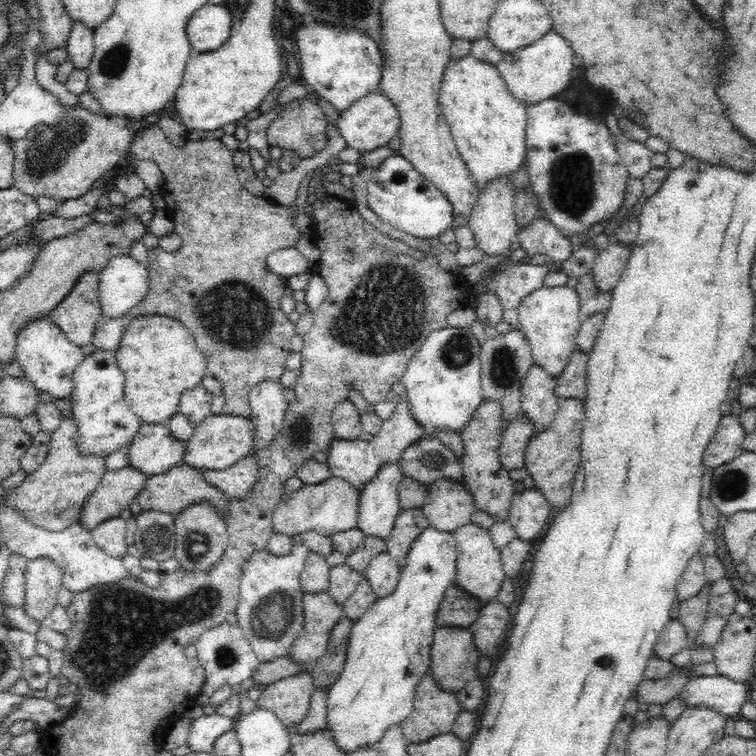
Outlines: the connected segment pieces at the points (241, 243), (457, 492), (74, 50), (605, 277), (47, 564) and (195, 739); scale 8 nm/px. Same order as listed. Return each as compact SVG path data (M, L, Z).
M158 123L146 124L143 128L136 132L133 137L133 141L129 146L129 151L132 156L137 160L150 160L156 165L162 175L164 175L164 184L159 191L160 195L166 201L165 209L172 217L173 224L175 225L175 232L181 237L180 248L177 248L174 252L168 252L160 245L154 245L151 249L148 249L147 264L150 267L150 283L151 290L147 295L147 298L140 302L136 307L128 310L126 316L129 319L138 318L138 316L169 316L181 322L194 337L196 346L200 349L200 352L205 356L207 360L207 371L210 371L214 377L218 379L218 382L222 385L222 394L225 395L225 404L222 412L227 415L234 416L246 416L249 417L252 414L252 407L249 403L249 394L252 387L255 387L260 381L280 380L284 370L286 370L286 360L288 354L292 351L292 337L296 334L295 323L282 311L280 303L285 296L286 283L285 277L280 277L279 274L272 272L271 270L265 270L267 265L267 258L271 252L281 248L295 247L296 243L301 239L301 233L294 227L293 213L294 208L291 206L281 206L277 203L274 204L271 200L266 198L257 198L249 194L237 178L236 168L234 165L234 154L227 147L222 144L220 139L210 140L199 139L193 140L185 138L181 145L174 145L168 136L164 133L164 130L158 126Z
M438 479L428 485L428 496L421 509L430 526L454 532L470 522L476 507L474 496L463 481Z
M74 21L71 26L71 34L66 41L65 50L78 68L88 66L92 60L95 48L94 30L94 27L82 21Z
M616 241L599 250L592 273L594 273L594 279L596 279L596 283L603 292L613 290L620 280L628 264L632 248L632 244L628 245L628 243Z
M42 555L27 562L24 575L26 600L23 607L30 617L41 622L58 605L64 569L50 557Z
M222 714L203 715L198 720L194 720L190 725L188 743L192 751L210 752L216 744L216 739L224 732L235 730L235 720Z

